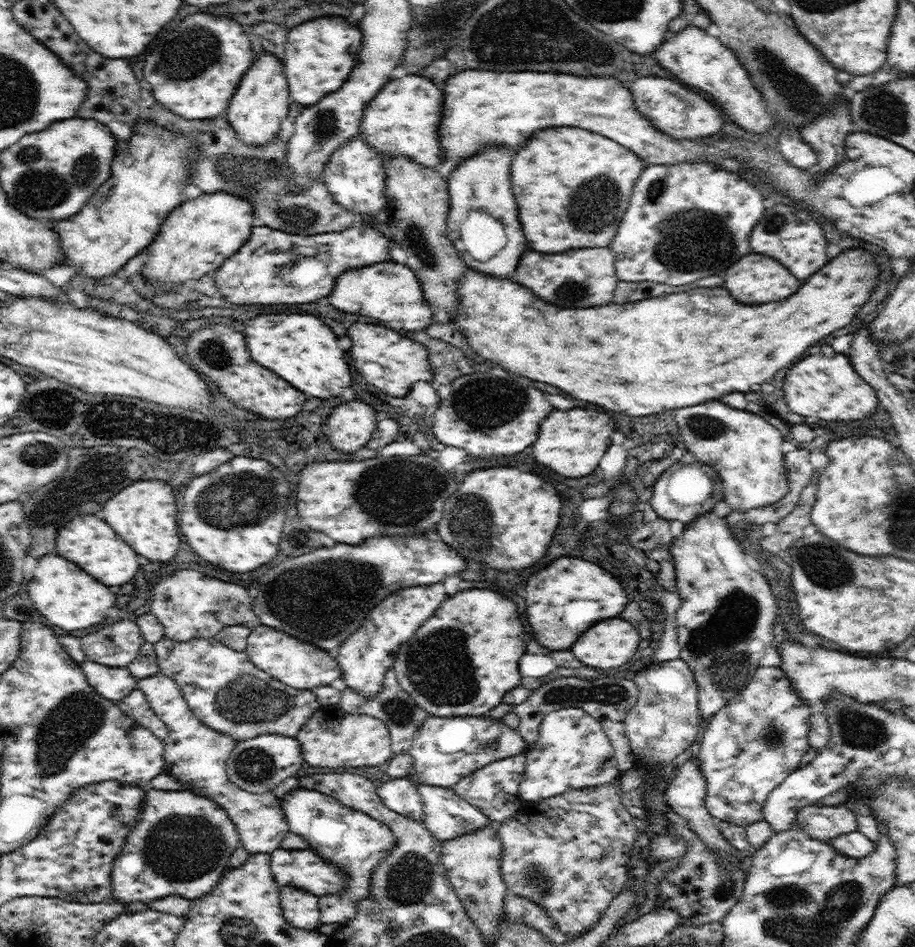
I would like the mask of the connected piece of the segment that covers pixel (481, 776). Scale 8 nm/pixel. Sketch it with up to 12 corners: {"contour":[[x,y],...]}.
{"contour":[[523,752],[472,772],[453,789],[498,824],[523,805]]}

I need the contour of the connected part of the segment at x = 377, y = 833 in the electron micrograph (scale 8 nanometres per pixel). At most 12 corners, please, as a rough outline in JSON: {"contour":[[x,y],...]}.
{"contour":[[320,791],[281,799],[289,832],[345,872],[319,896],[322,924],[346,924],[371,898],[397,845],[389,826]]}

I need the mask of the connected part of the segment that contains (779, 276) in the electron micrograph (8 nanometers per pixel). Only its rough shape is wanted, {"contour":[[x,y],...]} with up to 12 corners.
{"contour":[[752,252],[726,270],[738,302],[778,302],[800,282],[778,260]]}

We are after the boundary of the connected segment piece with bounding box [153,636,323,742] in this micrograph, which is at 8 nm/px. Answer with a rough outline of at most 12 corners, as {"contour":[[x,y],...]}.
{"contour":[[216,638],[153,646],[193,716],[237,742],[323,707]]}

